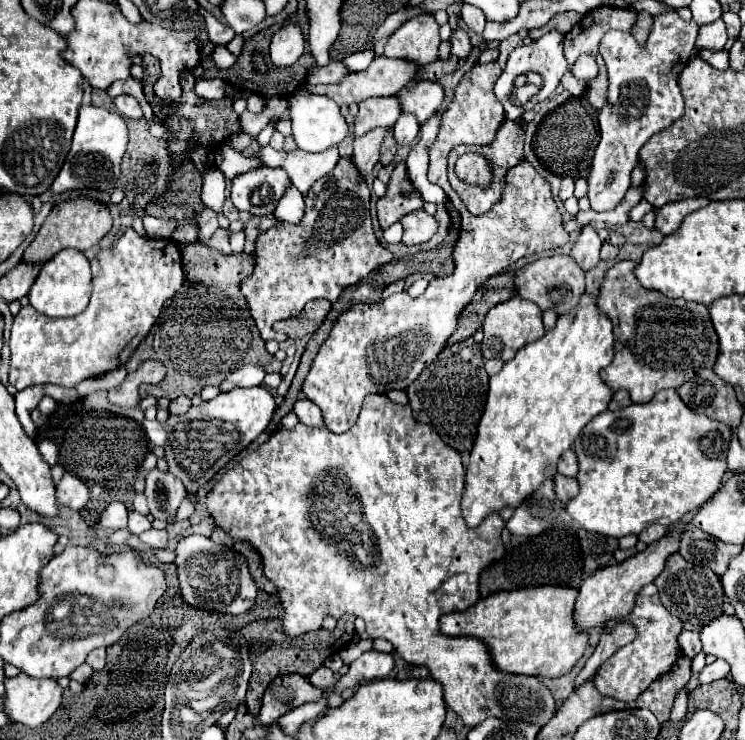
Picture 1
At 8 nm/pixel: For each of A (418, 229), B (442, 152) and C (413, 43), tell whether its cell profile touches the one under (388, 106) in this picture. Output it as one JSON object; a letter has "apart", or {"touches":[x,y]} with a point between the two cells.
{"A":"apart","B":"apart","C":"apart"}

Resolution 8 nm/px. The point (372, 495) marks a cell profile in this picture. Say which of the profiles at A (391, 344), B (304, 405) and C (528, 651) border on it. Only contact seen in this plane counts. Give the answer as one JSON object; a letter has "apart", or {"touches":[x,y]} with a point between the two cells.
{"A":{"touches":[358,414]},"B":{"touches":[312,425]},"C":{"touches":[481,642]}}

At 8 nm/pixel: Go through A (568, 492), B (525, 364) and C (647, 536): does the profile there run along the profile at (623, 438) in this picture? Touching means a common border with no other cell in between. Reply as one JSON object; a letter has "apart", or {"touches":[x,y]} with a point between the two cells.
{"A":{"touches":[578,490]},"B":{"touches":[586,424]},"C":{"touches":[649,525]}}

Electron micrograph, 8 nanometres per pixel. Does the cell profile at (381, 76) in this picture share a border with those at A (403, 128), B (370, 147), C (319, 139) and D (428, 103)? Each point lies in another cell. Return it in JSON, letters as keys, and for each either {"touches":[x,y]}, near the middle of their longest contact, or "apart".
{"A":"apart","B":"apart","C":{"touches":[322,95]},"D":{"touches":[402,88]}}

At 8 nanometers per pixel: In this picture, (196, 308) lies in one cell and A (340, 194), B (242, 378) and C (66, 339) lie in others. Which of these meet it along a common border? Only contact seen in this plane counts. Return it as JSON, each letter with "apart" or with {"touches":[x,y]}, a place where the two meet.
{"A":{"touches":[242,292]},"B":{"touches":[244,366]},"C":{"touches":[161,309]}}

